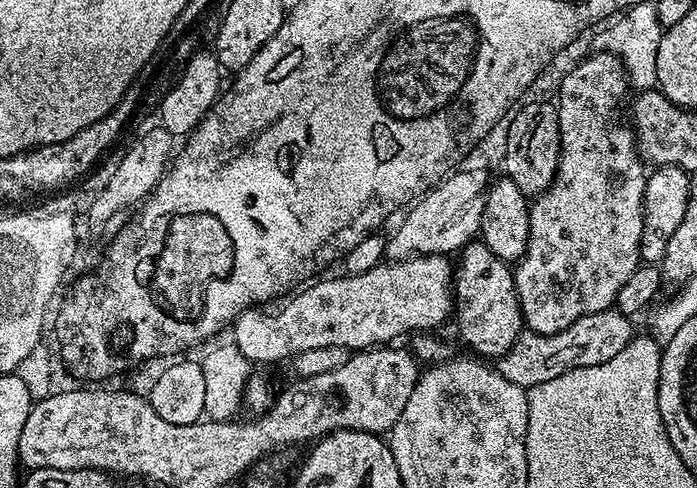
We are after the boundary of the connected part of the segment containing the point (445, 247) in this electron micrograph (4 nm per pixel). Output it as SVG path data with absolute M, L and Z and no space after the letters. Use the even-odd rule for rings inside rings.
M467 168L445 176L436 187L425 192L403 213L404 221L397 226L396 233L392 237L389 235L386 240L386 252L391 259L456 254L464 245L472 243L480 231L484 198L490 187L490 179L480 168Z

